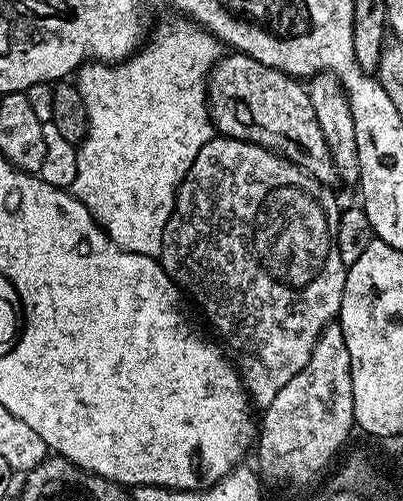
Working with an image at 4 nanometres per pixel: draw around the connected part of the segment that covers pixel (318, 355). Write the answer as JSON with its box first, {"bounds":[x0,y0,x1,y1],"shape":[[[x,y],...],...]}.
{"bounds":[256,323,355,484],"shape":[[[340,323],[329,324],[321,331],[307,366],[303,366],[303,370],[275,394],[271,406],[263,409],[262,416],[265,417],[259,420],[256,467],[266,481],[309,484],[332,462],[333,455],[344,446],[349,431],[355,428],[351,354],[347,354],[347,342]]]}

